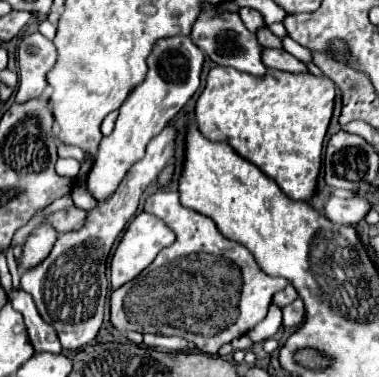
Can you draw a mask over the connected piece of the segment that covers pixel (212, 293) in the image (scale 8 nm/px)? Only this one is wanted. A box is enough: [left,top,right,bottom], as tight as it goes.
[111,191,289,355]

